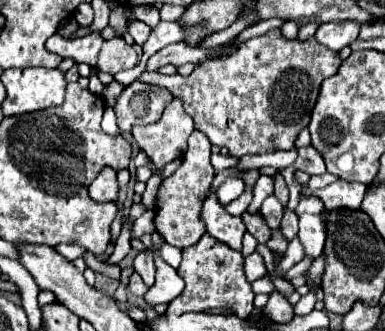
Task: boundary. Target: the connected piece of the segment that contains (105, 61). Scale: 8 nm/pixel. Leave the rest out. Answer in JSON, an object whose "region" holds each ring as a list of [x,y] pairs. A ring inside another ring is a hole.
{"region":[[[112,38],[106,40],[98,58],[98,70],[116,74],[120,70],[134,68],[138,64],[138,54],[132,46],[124,42],[124,38]]]}

